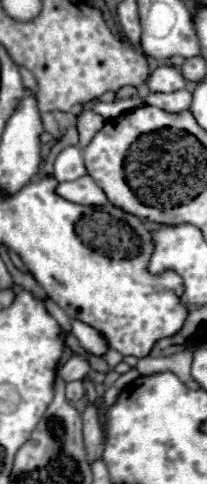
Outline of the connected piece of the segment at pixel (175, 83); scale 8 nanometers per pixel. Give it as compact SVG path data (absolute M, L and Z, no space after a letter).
M158 66L148 76L150 92L174 92L174 90L182 90L184 86L186 86L186 80L180 74L180 70L174 66Z

